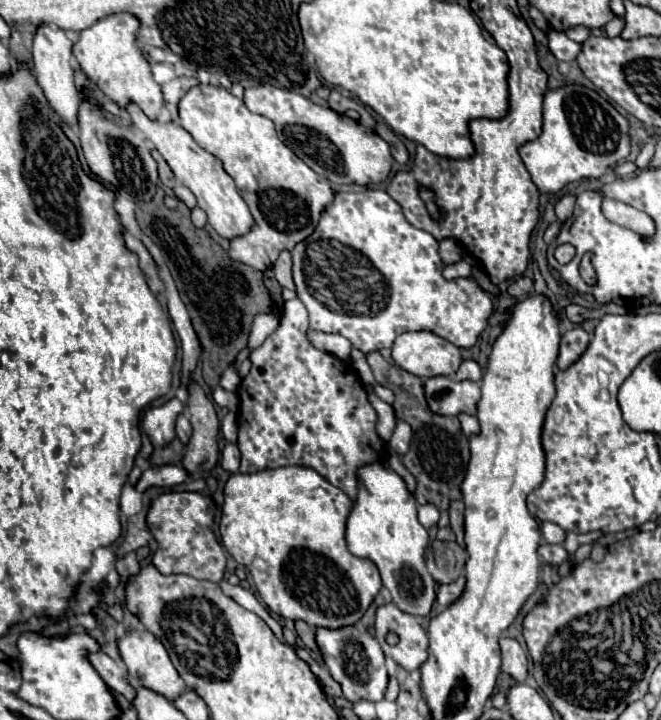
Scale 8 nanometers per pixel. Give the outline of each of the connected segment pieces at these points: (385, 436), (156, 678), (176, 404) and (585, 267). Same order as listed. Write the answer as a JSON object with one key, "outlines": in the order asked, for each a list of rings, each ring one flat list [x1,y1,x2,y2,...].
{"outlines":[[[369,393,369,403,373,405,373,409,377,411,379,415,379,421,377,421,377,433,383,441,389,441,393,429,395,429,395,413,393,413,393,407,389,403,385,403,383,399,379,399,375,393]],[[147,629,143,631,127,631,119,641,117,641,117,647,119,647,119,653,127,665,127,671,129,671,129,677,133,681,137,681,139,685,147,687,147,689,153,689,157,693,161,693,163,697,167,699,173,699,177,695,181,695,187,685,185,681,181,679,181,675,177,673,177,669,173,667,169,655,167,655,167,649,163,647,163,643]],[[171,399,161,407,147,409,143,415,143,431,149,435,155,449,169,445,175,439,175,419,183,411,179,399]],[[591,252,586,253,582,258,579,267,580,274,588,285,594,285,597,281,596,272,592,265,592,257,593,254]]]}

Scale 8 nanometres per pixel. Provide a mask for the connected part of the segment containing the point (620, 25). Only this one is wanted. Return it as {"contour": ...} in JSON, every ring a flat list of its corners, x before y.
{"contour":[[613,17,613,19,605,25,605,33,607,33,609,37,617,37,623,29,625,29,625,19,623,19,623,17]]}

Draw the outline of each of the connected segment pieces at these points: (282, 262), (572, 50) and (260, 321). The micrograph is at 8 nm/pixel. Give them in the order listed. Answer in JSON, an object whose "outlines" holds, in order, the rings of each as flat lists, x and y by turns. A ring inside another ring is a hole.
{"outlines":[[[283,251,279,255,279,259,275,261,273,265,273,273,275,273,275,279,281,283,281,287,285,289,295,289,295,283,293,283,293,275,291,275,291,253,289,251]],[[549,31,547,37,549,37,549,49,551,49,551,53,557,59,561,59,561,61,573,61,577,57,577,53,581,51,581,45,571,41,565,33]],[[275,313,257,315,253,329,251,329,251,335,249,335,249,347,251,349,259,347,277,329,277,325,279,325,279,315,275,315]]]}

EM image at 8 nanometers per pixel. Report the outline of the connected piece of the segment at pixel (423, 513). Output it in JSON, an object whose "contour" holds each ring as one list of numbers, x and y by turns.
{"contour":[[421,505,421,507,419,507,419,521,421,521,421,525,423,525,425,529,437,525,437,521,439,521,439,511,437,511,437,507,435,507,435,505]]}

